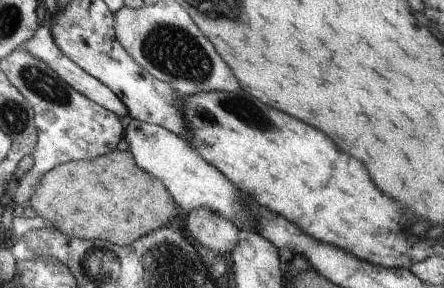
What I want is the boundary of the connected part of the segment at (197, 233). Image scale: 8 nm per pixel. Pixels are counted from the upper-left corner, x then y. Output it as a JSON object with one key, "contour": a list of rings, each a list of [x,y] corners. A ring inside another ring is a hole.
{"contour":[[[199,207],[184,215],[184,230],[202,246],[223,255],[237,244],[239,228],[210,208]]]}

